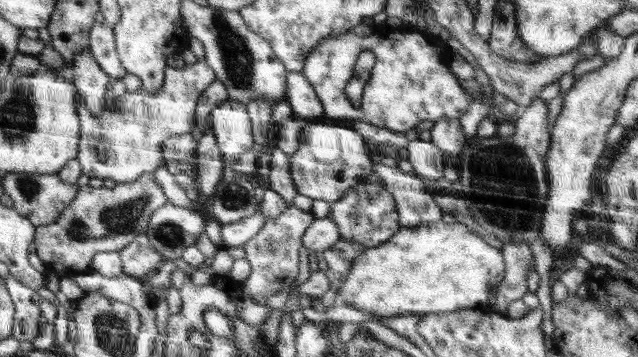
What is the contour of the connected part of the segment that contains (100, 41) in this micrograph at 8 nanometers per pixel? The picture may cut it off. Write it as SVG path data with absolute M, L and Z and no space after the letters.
M95 21L90 30L89 48L101 70L115 81L123 78L128 72L117 54L112 27L105 22Z

